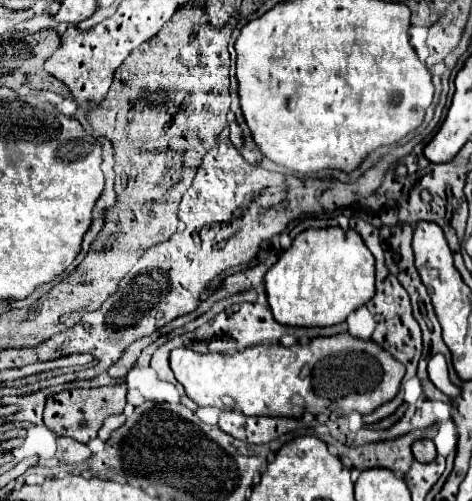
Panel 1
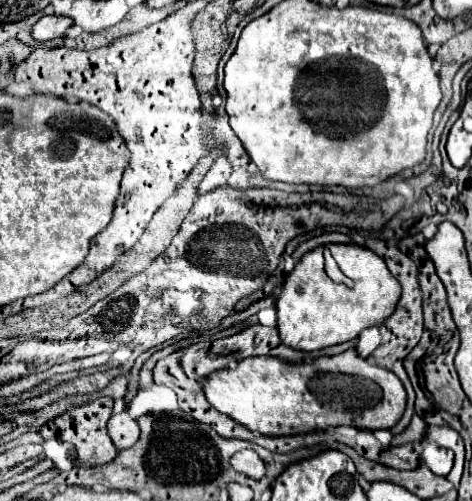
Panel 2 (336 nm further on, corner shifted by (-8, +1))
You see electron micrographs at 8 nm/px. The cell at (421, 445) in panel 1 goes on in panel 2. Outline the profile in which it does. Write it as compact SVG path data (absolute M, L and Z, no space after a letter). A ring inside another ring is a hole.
M428 441L428 443L422 445L422 461L432 473L446 477L450 473L450 469L452 469L454 453L450 449L438 447L436 443Z

